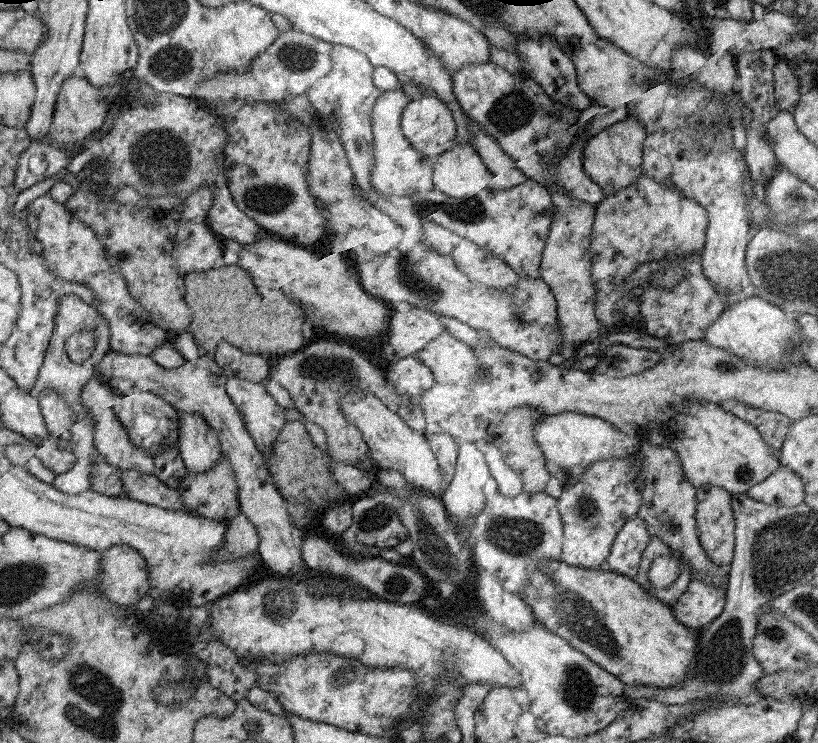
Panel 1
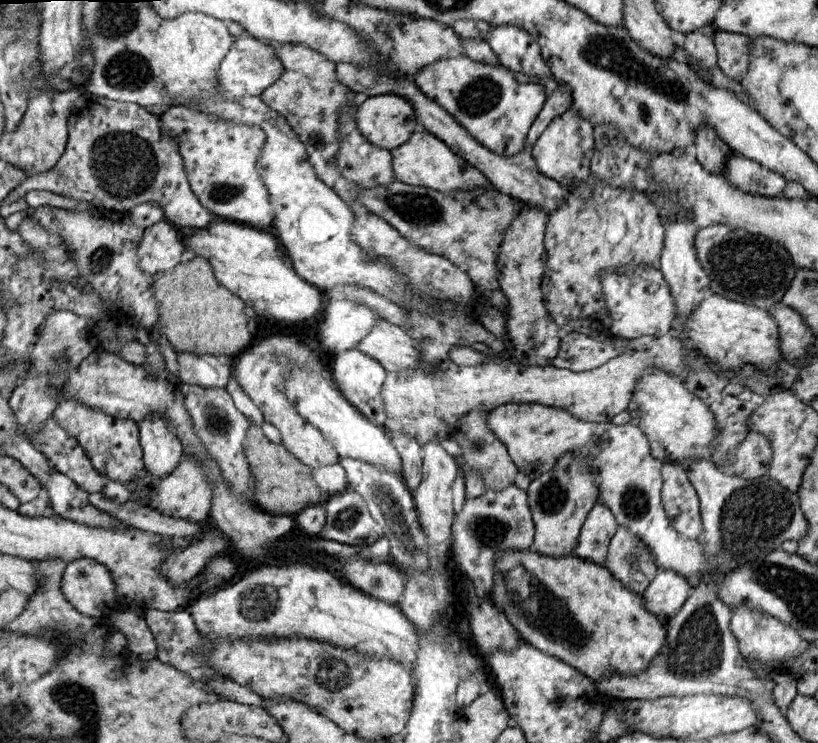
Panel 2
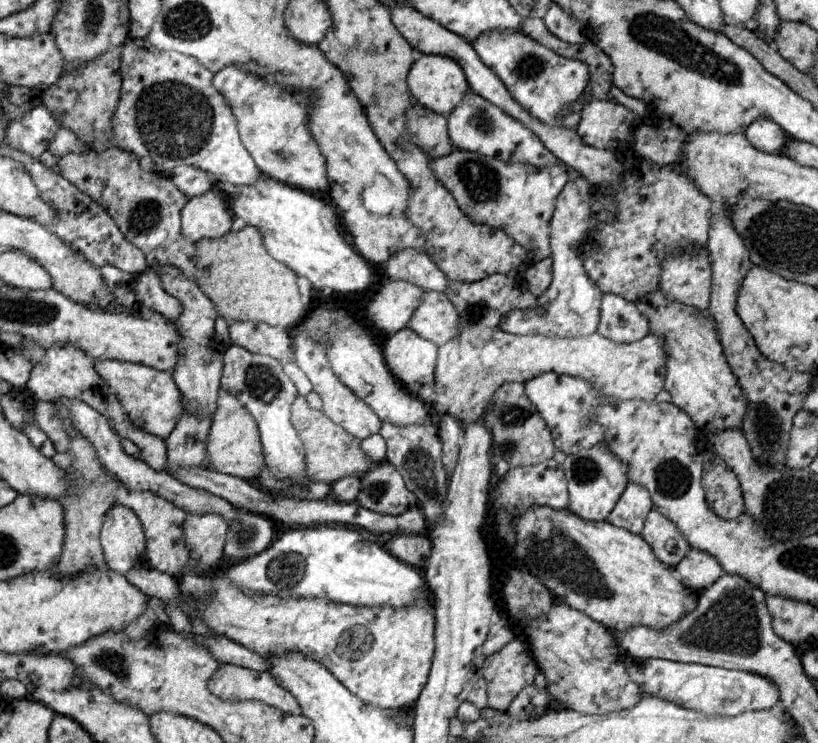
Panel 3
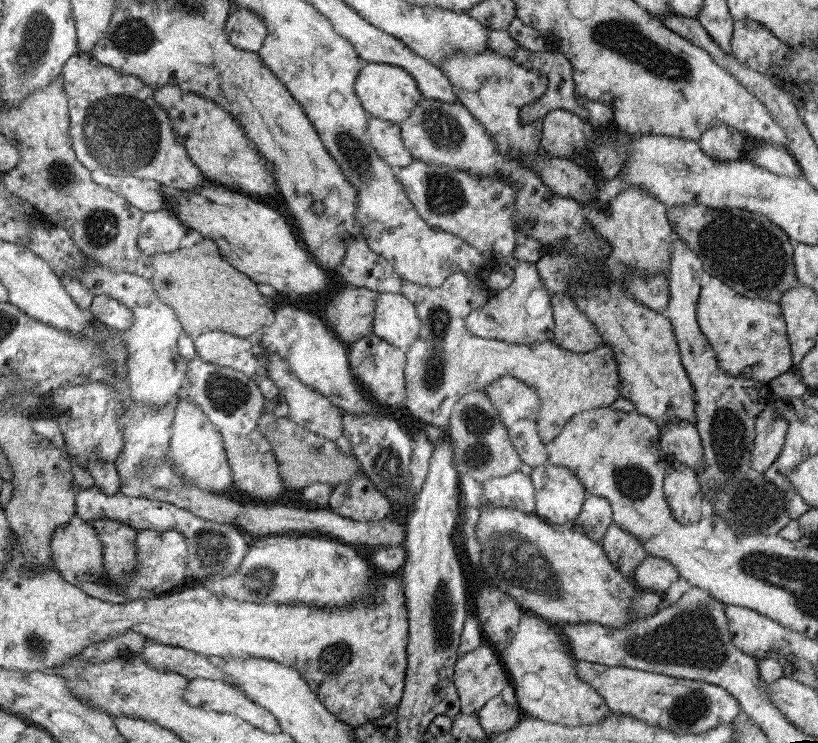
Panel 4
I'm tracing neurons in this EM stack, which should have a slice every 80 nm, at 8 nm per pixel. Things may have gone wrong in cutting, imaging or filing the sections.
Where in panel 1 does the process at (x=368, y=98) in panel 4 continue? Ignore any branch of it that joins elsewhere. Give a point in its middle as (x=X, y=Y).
(x=427, y=123)

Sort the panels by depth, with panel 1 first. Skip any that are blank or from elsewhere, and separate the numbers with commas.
1, 2, 3, 4

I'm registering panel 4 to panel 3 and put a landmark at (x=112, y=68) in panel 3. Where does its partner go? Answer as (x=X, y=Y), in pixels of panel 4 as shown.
(x=59, y=84)

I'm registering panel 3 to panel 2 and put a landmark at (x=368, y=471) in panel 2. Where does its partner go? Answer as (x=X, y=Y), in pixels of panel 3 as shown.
(x=408, y=441)

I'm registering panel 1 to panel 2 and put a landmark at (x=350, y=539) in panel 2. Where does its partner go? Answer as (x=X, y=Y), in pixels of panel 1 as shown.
(x=374, y=542)

